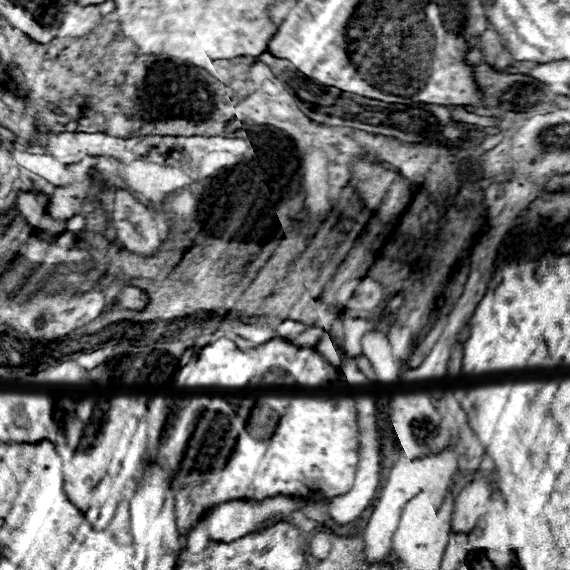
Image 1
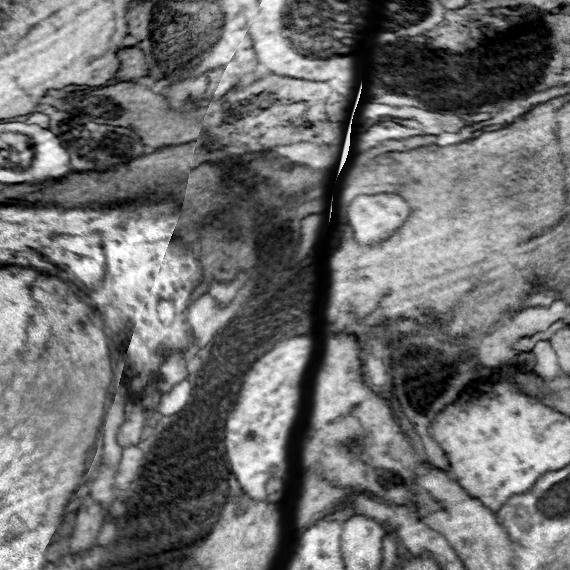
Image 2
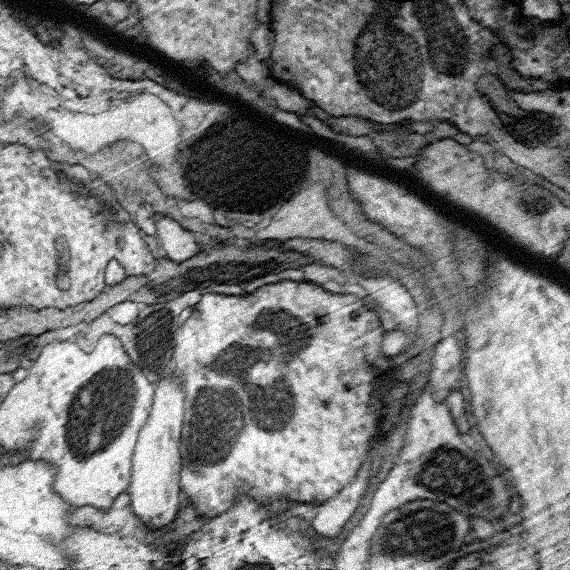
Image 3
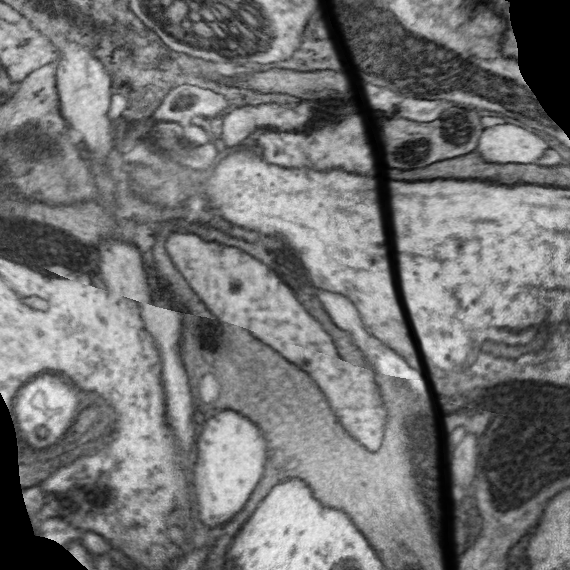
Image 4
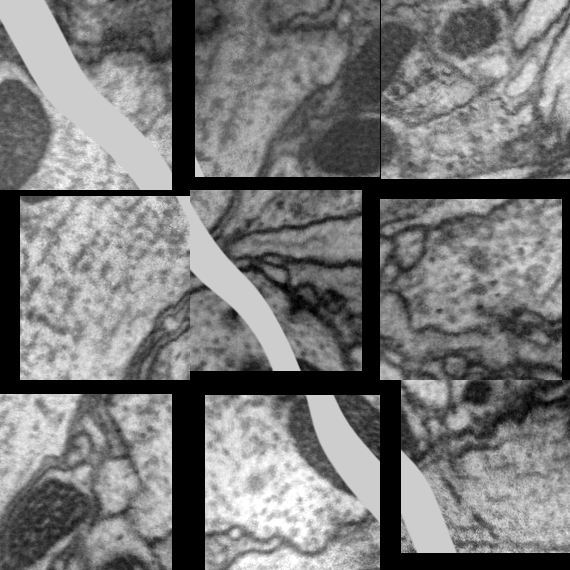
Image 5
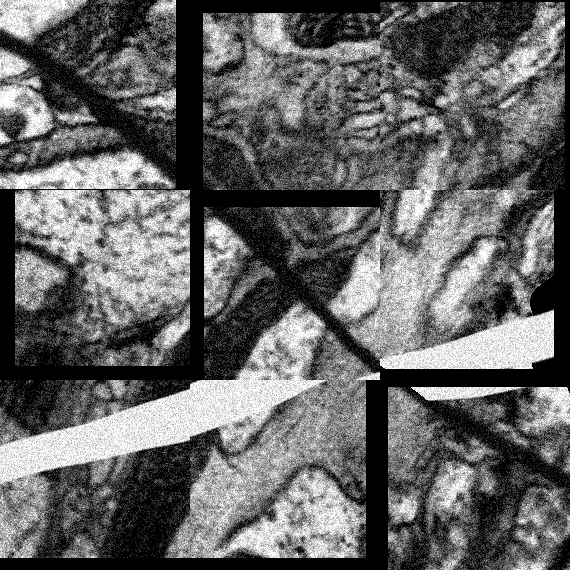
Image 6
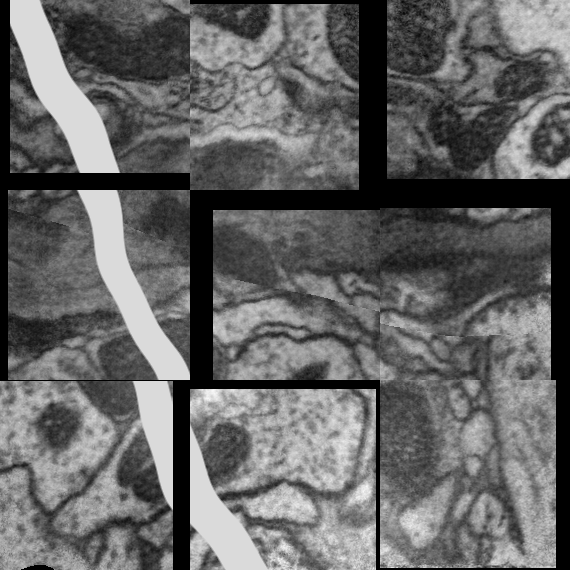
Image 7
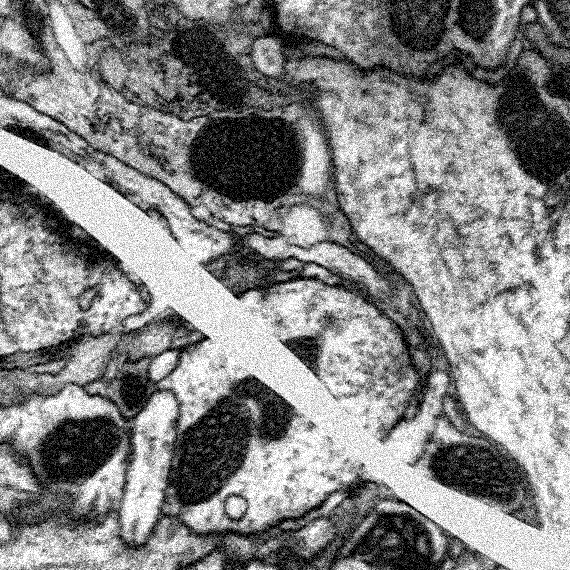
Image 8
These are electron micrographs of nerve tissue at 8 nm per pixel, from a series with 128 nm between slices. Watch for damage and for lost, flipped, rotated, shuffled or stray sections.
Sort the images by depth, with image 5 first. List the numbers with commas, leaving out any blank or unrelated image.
5, 8, 3, 1, 7, 2, 6, 4

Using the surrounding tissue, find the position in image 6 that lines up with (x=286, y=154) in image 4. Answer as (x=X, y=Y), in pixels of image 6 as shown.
(x=267, y=166)

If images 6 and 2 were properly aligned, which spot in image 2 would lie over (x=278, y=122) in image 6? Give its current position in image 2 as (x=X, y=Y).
(x=283, y=124)

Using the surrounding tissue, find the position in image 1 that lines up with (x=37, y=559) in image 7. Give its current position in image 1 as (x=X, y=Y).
(x=69, y=551)

